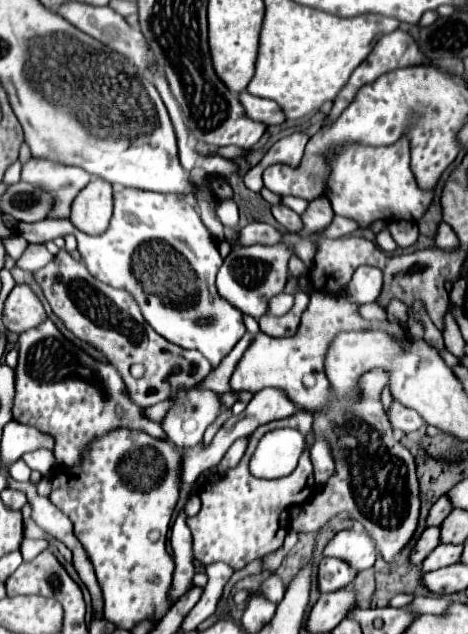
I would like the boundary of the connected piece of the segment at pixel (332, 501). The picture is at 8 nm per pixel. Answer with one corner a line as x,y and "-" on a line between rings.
322,292
310,294
310,302
302,314
300,328
298,328
296,336
276,338
276,336
268,336
264,332
254,334
250,346
246,348
246,352
242,354
242,358
238,360
238,364
234,368
234,374
230,376
230,388
236,392
248,390
252,394
260,392
262,388
282,390
298,408
314,414
312,428
318,436
322,436
328,442
328,446
332,450
334,474
328,478
328,482
324,484
324,488
318,494
314,494
308,502
302,504
302,512
292,522
292,530
294,532
318,532
332,516
336,516
340,512
348,512
352,520
356,520
364,526
364,530
376,542
376,548
380,550
384,560
392,562
396,558
396,554
404,548
404,544
410,542
410,538
416,530
416,524
418,524
420,496
418,496
418,482
416,482
416,464
414,464
412,454
400,442
394,440
390,422
388,422
386,412
382,408
380,392
388,384
388,374
382,368
380,370
372,368
372,370
364,372
360,376
360,382
358,382
358,394
354,394
350,398
348,396
340,398
332,392
332,386
324,374
324,358
328,354
332,340
340,332
348,332
348,330
356,330
356,332
382,330
382,332
388,332
390,336
396,336
396,338
404,338
408,334
406,328
400,326
398,322
390,322
390,320
372,320
370,322
370,320
360,318
356,304
348,302
342,296
332,296
332,294
322,294

